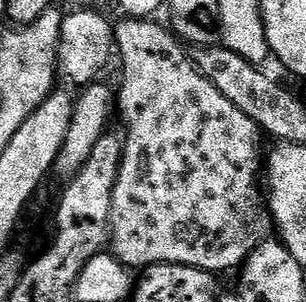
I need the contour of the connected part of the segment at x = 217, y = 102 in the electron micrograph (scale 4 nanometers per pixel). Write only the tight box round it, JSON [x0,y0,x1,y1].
[109,16,271,275]

